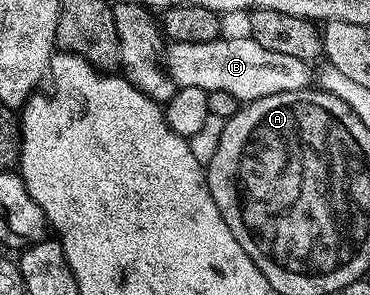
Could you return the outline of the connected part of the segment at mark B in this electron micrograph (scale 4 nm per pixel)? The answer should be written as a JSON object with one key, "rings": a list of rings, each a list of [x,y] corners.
{"rings":[[[222,37],[217,39],[215,42],[211,43],[169,43],[167,47],[167,66],[169,69],[169,75],[172,76],[174,81],[176,81],[178,88],[195,86],[198,89],[203,89],[207,92],[213,90],[223,90],[234,95],[237,100],[248,101],[251,99],[258,99],[259,97],[267,97],[268,95],[279,95],[281,93],[297,93],[304,92],[309,82],[314,82],[315,75],[309,70],[311,70],[310,64],[304,63],[301,59],[297,57],[283,57],[281,53],[271,53],[267,49],[263,49],[263,45],[259,45],[255,42],[252,37],[245,37],[245,39],[228,39],[228,37]]]}

